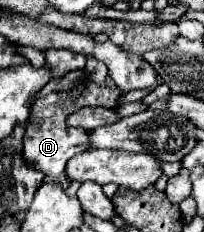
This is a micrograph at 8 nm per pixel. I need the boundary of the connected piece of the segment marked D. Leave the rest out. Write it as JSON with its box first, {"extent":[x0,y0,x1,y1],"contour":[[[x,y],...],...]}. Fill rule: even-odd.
{"extent":[23,75,121,189],"contour":[[[107,75],[103,85],[93,83],[91,79],[81,81],[79,85],[75,85],[69,91],[63,93],[51,93],[43,99],[37,99],[33,109],[31,109],[31,123],[27,127],[27,133],[23,137],[23,157],[25,161],[29,161],[35,169],[41,169],[47,177],[45,181],[49,183],[57,183],[63,189],[67,189],[71,185],[67,173],[65,173],[65,165],[67,161],[77,155],[87,151],[89,145],[89,131],[81,129],[81,127],[67,127],[67,117],[71,113],[75,113],[81,107],[105,107],[105,109],[117,109],[119,107],[119,99],[121,99],[121,91],[117,89],[117,85],[113,85],[113,79]]]}

